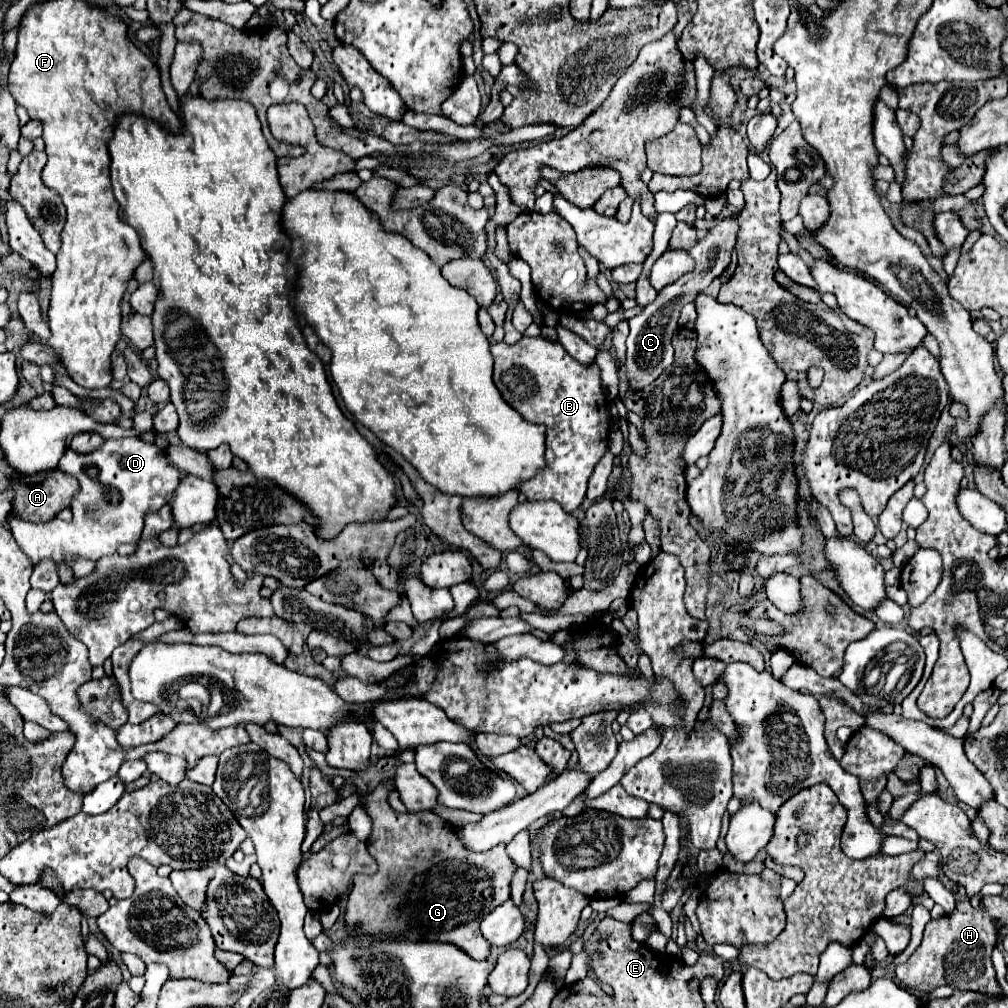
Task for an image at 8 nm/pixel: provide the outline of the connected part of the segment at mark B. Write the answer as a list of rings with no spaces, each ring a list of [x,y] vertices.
[[[523,336],[513,346],[497,342],[491,354],[495,358],[493,380],[503,400],[527,422],[547,428],[545,468],[531,480],[519,482],[517,492],[527,500],[555,500],[565,512],[575,512],[585,498],[595,464],[609,452],[609,400],[603,394],[599,366],[579,364],[559,342],[541,336]]]

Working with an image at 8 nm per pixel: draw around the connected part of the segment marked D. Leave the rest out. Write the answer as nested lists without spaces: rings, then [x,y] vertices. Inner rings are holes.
[[[135,436],[105,440],[105,444],[93,454],[77,454],[67,450],[57,468],[73,474],[81,486],[77,498],[71,504],[73,520],[29,524],[9,518],[13,538],[29,558],[31,566],[37,566],[41,560],[53,560],[57,566],[65,564],[73,568],[77,558],[95,562],[113,554],[119,544],[135,544],[145,516],[167,504],[181,480],[181,472],[169,462],[167,454],[159,446]]]

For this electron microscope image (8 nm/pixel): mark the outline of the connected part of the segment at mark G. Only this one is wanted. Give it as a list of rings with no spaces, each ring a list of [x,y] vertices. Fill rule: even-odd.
[[[393,778],[383,780],[363,802],[367,814],[373,820],[373,832],[367,838],[367,850],[377,860],[377,872],[373,876],[357,874],[353,878],[353,888],[345,906],[347,924],[353,926],[359,922],[365,926],[365,932],[373,936],[403,934],[409,940],[453,942],[455,946],[461,946],[461,950],[465,950],[471,958],[487,960],[491,954],[491,944],[481,936],[479,924],[489,914],[489,910],[509,900],[511,880],[517,872],[517,864],[507,856],[507,844],[497,844],[495,848],[485,852],[469,850],[455,838],[455,830],[435,812],[395,812],[387,802],[393,790]],[[391,884],[395,886],[395,890],[387,892]]]

